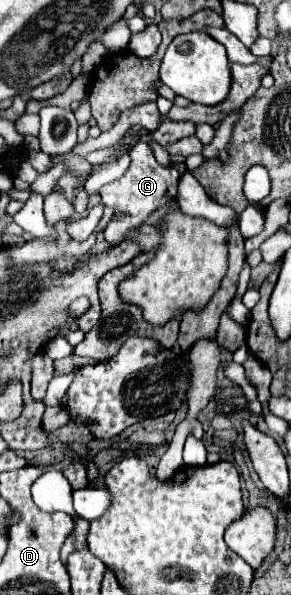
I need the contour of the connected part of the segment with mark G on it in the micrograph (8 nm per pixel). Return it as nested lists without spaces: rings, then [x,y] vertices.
[[[138,141],[132,151],[130,151],[130,167],[128,171],[114,183],[108,183],[100,189],[100,197],[102,201],[114,209],[114,215],[110,219],[110,223],[104,229],[105,240],[114,247],[118,243],[122,243],[130,233],[134,233],[158,207],[170,203],[176,199],[178,193],[178,171],[174,167],[162,167],[150,145],[144,145],[144,141]]]

